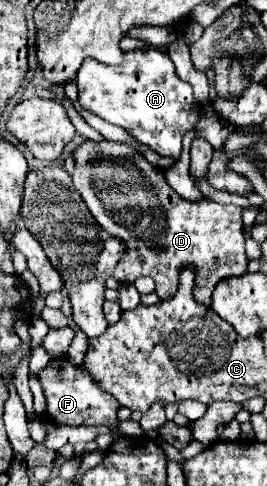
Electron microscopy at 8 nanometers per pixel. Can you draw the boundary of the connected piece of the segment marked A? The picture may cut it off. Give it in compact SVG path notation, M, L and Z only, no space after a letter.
M148 47L148 51L142 51L142 49L128 51L124 65L118 65L118 67L98 63L96 59L84 59L84 63L78 71L78 77L76 77L76 85L78 85L78 101L84 109L88 109L88 111L100 115L102 119L126 129L136 141L148 145L158 155L178 159L180 151L182 151L182 137L188 131L192 131L200 119L202 107L194 99L190 83L184 83L176 75L174 63L170 61L170 57L154 47Z

